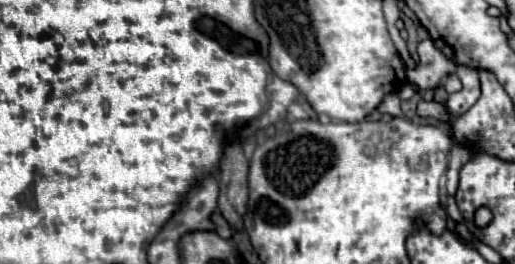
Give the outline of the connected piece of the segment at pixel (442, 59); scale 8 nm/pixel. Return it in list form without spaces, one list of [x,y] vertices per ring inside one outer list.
[[[420,40],[418,44],[420,64],[416,70],[408,70],[408,80],[418,84],[422,90],[438,88],[444,78],[456,72],[456,64],[450,62],[434,44],[432,40]]]

